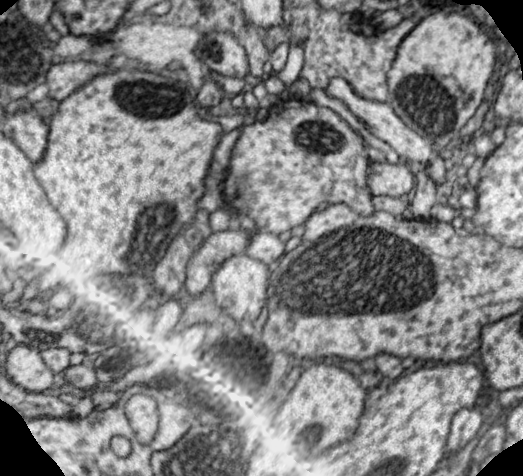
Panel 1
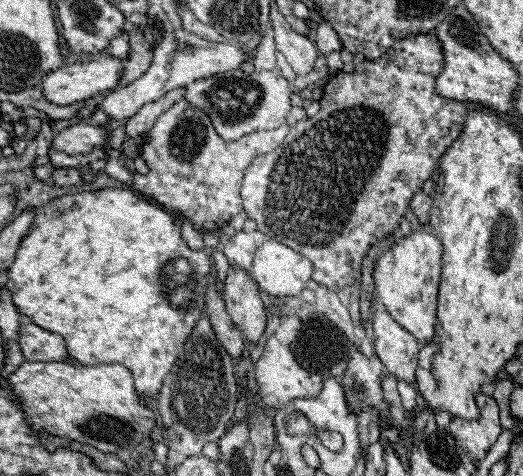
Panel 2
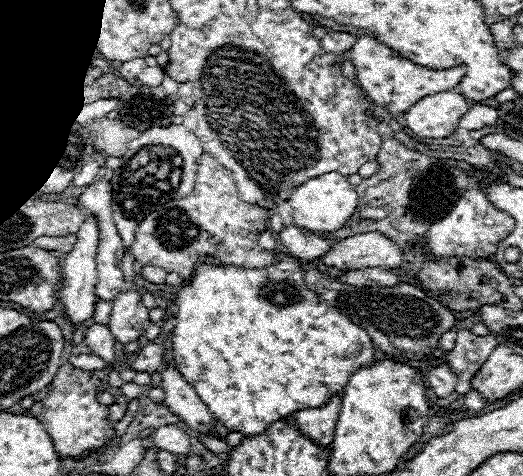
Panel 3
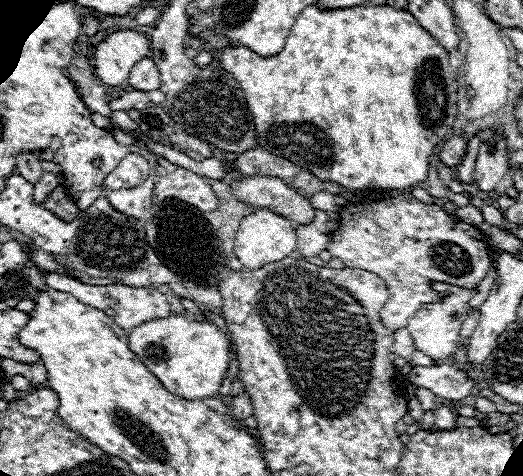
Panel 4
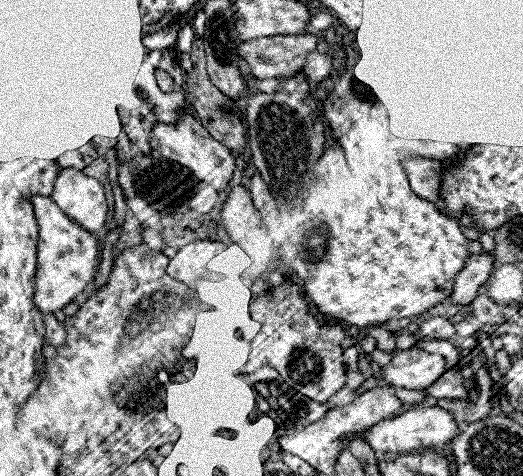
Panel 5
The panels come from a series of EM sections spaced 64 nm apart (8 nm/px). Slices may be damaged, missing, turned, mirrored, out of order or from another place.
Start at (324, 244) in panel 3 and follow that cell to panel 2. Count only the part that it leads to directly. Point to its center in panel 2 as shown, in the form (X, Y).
(239, 251)

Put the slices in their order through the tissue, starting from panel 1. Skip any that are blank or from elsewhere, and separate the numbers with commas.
1, 4, 2, 5, 3

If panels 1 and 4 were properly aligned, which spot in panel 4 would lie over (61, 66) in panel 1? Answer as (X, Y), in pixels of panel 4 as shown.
(438, 0)

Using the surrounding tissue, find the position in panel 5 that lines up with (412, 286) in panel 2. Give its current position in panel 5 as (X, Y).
(62, 258)

